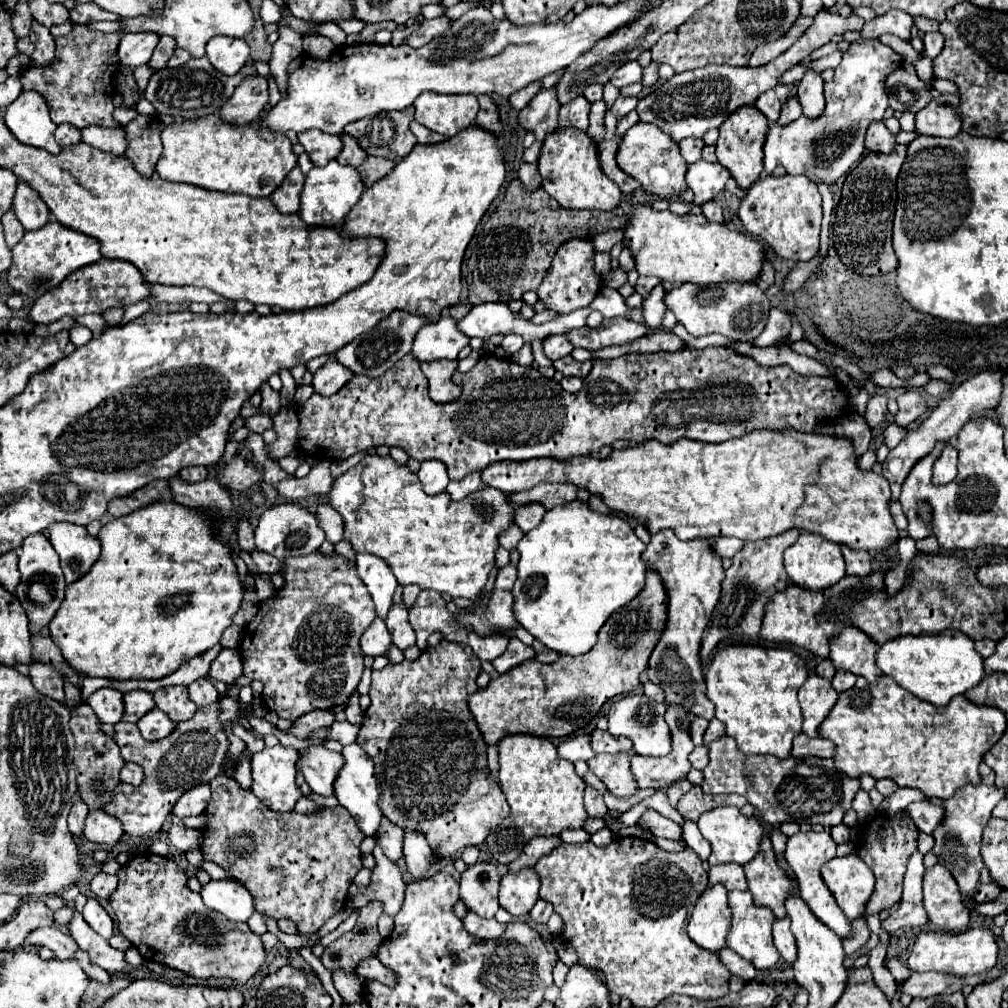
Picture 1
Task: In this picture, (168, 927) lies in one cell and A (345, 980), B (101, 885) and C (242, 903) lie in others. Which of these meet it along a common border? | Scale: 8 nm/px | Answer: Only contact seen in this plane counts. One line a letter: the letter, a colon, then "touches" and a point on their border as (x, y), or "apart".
A: apart
B: touches (116, 886)
C: touches (218, 911)

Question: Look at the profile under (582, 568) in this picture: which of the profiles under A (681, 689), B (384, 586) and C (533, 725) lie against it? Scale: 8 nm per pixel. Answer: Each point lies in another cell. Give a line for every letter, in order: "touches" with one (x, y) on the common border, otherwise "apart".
A: touches (642, 558)
B: apart
C: touches (606, 621)

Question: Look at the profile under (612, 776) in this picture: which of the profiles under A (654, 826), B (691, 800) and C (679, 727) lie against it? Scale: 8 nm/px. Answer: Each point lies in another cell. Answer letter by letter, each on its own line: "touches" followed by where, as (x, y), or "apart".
A: apart
B: apart
C: touches (631, 773)

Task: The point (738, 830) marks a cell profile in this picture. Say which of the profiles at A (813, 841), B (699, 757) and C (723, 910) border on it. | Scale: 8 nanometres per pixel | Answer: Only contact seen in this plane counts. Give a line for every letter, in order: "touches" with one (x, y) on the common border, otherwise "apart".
A: apart
B: apart
C: apart

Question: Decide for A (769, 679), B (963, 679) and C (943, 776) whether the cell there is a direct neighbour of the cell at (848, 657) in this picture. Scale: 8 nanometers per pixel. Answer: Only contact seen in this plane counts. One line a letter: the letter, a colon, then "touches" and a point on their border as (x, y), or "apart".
A: apart
B: touches (876, 662)
C: touches (870, 680)

